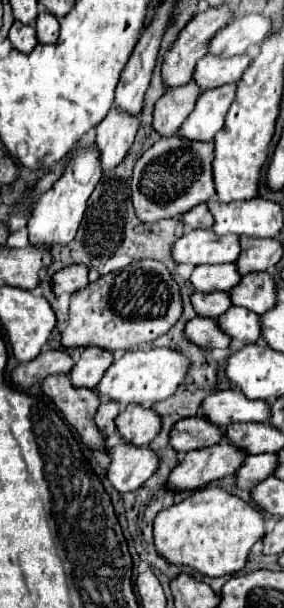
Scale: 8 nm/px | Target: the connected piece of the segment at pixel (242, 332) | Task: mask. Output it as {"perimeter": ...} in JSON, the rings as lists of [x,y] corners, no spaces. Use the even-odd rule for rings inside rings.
{"perimeter":[[[230,307],[222,317],[218,317],[218,327],[228,333],[230,339],[240,343],[256,343],[260,337],[260,317],[244,307]]]}

